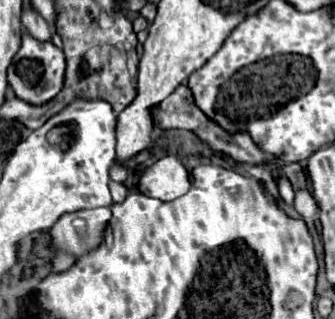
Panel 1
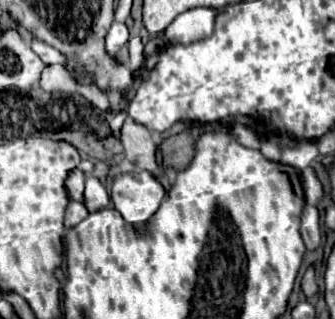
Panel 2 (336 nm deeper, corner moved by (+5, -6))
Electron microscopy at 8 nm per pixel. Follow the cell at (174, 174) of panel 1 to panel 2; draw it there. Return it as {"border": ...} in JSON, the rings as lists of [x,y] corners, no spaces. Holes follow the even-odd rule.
{"border":[[[147,170],[121,174],[111,186],[113,206],[129,224],[147,222],[157,212],[163,198],[163,186]]]}

